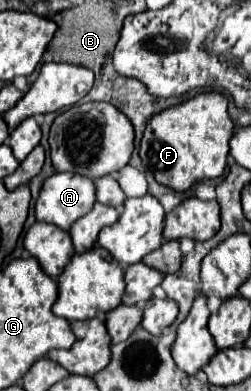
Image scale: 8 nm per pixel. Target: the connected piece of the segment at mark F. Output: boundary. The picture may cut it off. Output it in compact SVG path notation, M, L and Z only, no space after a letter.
M201 92L177 108L159 112L149 120L139 156L159 184L175 192L187 192L199 180L223 176L233 132L235 124L227 112L227 98L219 92Z

